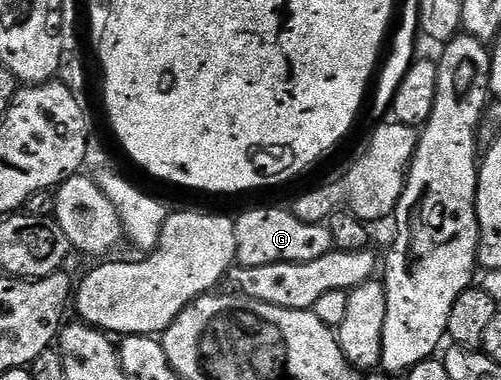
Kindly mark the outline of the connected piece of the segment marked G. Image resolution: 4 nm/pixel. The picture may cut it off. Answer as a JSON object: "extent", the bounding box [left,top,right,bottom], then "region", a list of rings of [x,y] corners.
{"extent":[234,207,335,266],"region":[[[289,207],[250,208],[234,220],[237,263],[248,266],[272,266],[272,262],[312,262],[335,251],[334,239],[325,223],[302,222]]]}

